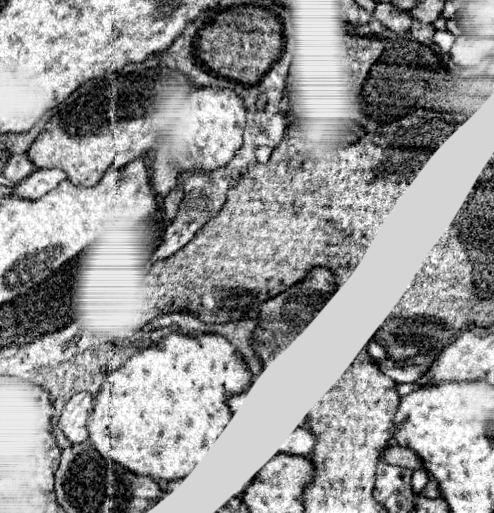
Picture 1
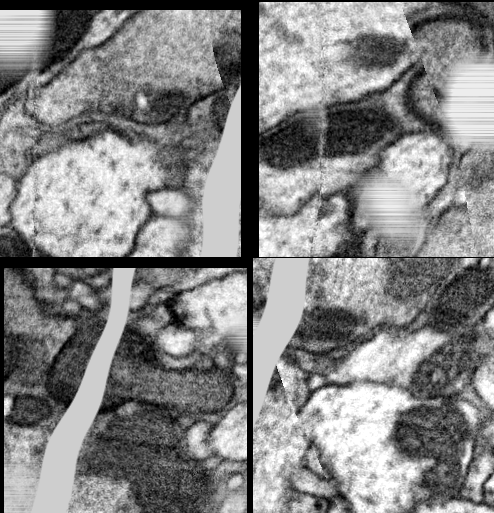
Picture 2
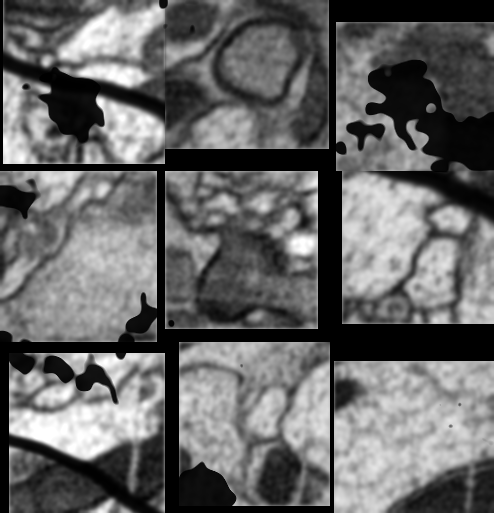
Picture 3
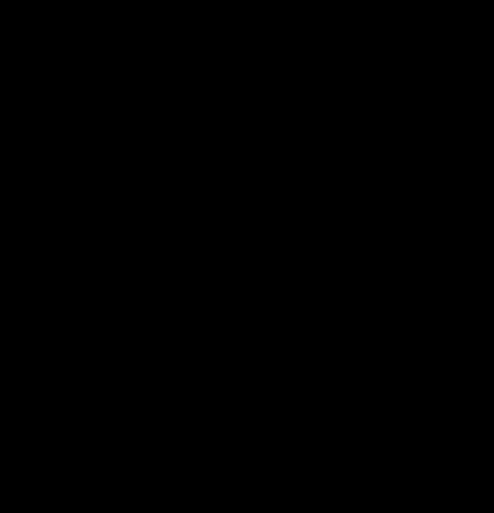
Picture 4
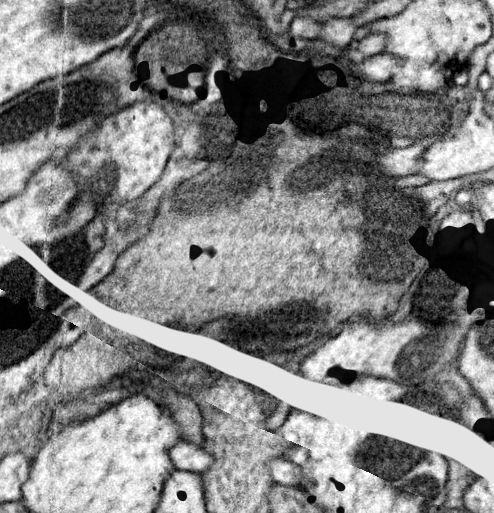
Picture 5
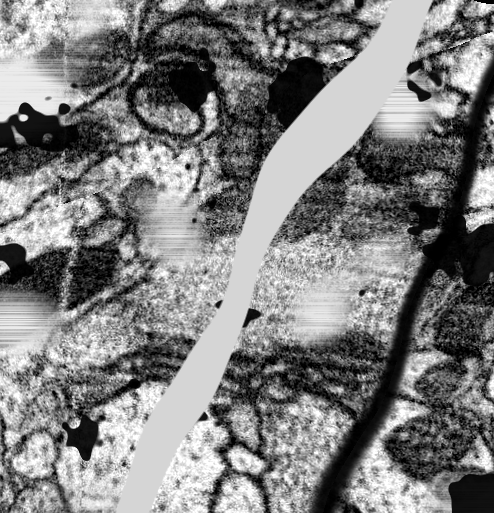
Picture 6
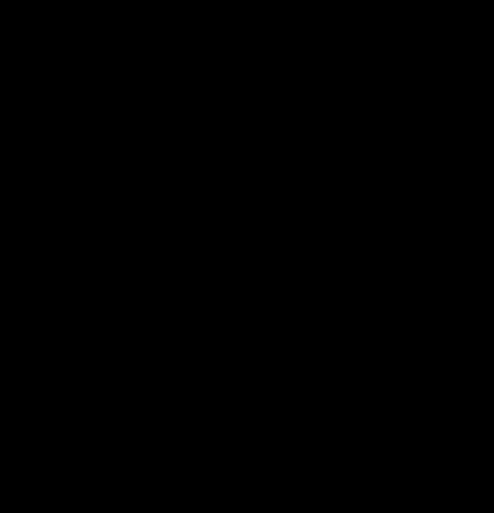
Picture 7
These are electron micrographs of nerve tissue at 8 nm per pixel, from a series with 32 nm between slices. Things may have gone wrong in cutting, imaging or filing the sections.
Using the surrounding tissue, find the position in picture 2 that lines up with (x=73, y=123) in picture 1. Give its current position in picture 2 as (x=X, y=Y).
(x=278, y=153)

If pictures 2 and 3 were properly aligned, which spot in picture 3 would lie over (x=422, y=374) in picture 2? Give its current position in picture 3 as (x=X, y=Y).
(x=157, y=44)

